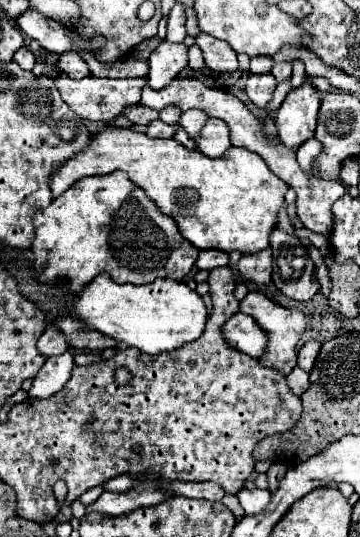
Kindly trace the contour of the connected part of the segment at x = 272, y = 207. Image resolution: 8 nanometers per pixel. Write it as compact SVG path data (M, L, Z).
M104 127L102 131L94 133L90 137L90 143L80 153L66 159L60 169L50 177L50 191L54 197L62 195L70 185L74 185L78 179L86 175L106 175L112 171L126 171L130 181L144 189L148 199L156 203L156 207L172 217L178 225L178 231L186 241L190 241L198 249L222 249L226 253L240 251L240 253L258 253L266 247L270 247L270 229L276 225L276 213L284 203L286 183L278 179L268 165L264 163L258 153L252 153L248 149L230 147L226 153L218 159L210 159L204 153L188 151L174 139L158 139L148 137L144 133L138 133L134 129L120 129L120 127Z

